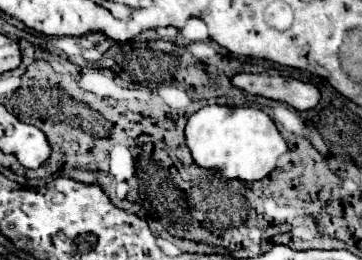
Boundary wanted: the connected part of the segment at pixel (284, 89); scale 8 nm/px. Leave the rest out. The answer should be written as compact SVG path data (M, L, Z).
M237 74L237 76L233 76L231 82L233 82L233 86L237 86L249 94L285 102L285 104L293 106L295 110L315 108L321 98L317 86L295 80L295 78L267 76L267 74Z

